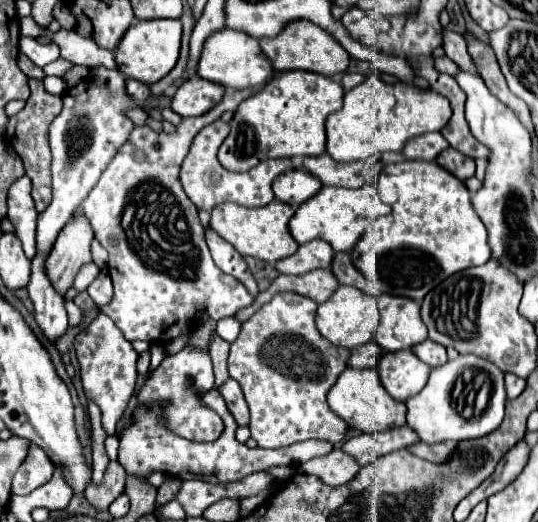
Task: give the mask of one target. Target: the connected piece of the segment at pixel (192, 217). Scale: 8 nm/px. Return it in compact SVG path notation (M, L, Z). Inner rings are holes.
M253 89L227 91L221 103L215 105L211 111L199 117L183 117L183 121L175 127L173 133L165 133L165 131L157 133L147 125L135 125L127 141L119 147L111 163L101 173L95 191L91 189L91 193L81 203L81 209L91 223L95 237L109 251L109 277L113 281L115 295L113 301L101 309L123 331L127 341L143 339L149 343L169 343L179 335L191 333L191 329L195 327L193 317L197 311L203 311L213 321L219 321L235 315L243 307L253 305L255 297L245 289L245 285L235 277L223 273L215 265L205 241L205 229L199 223L197 209L183 193L179 181L181 163L187 157L195 135L205 125L217 121L225 111L235 111L239 103L253 93L255 93Z

